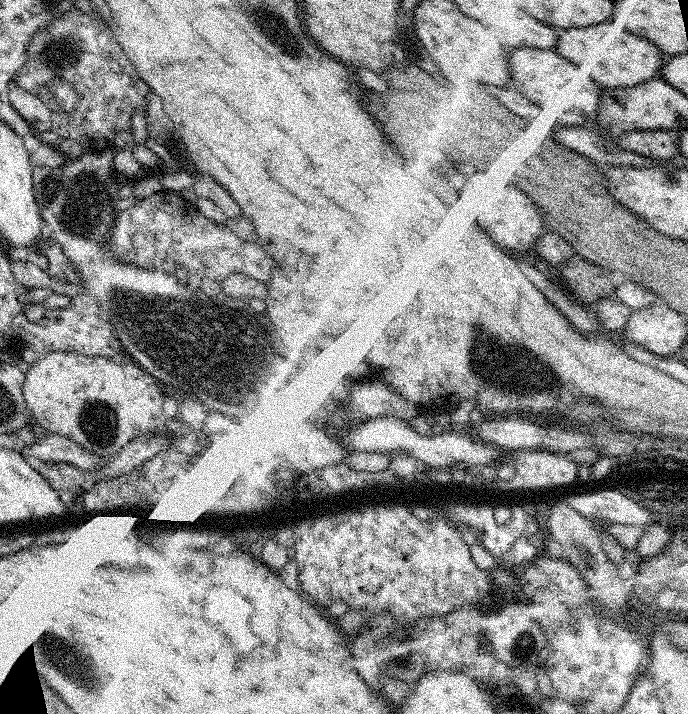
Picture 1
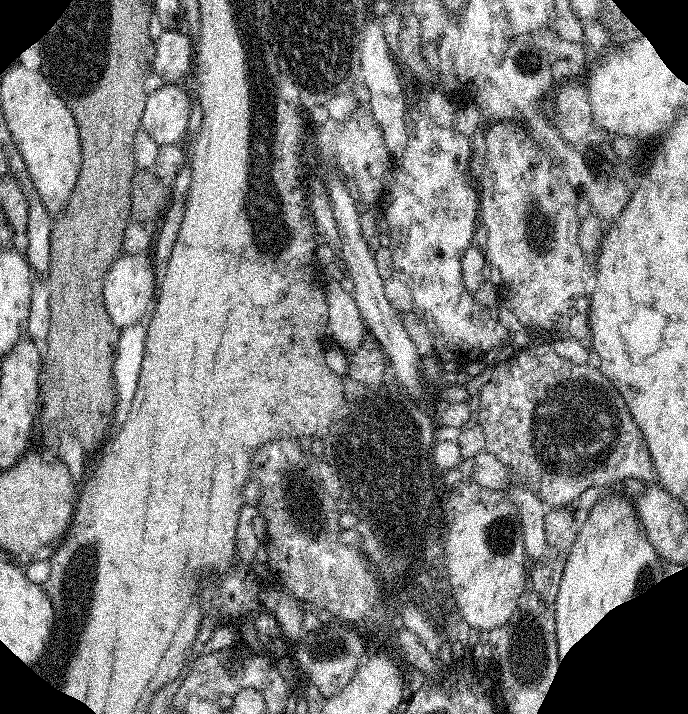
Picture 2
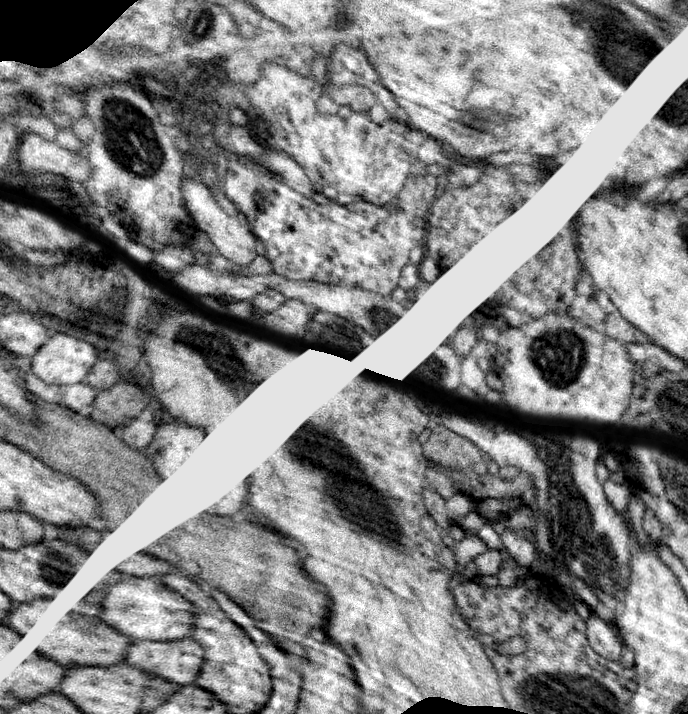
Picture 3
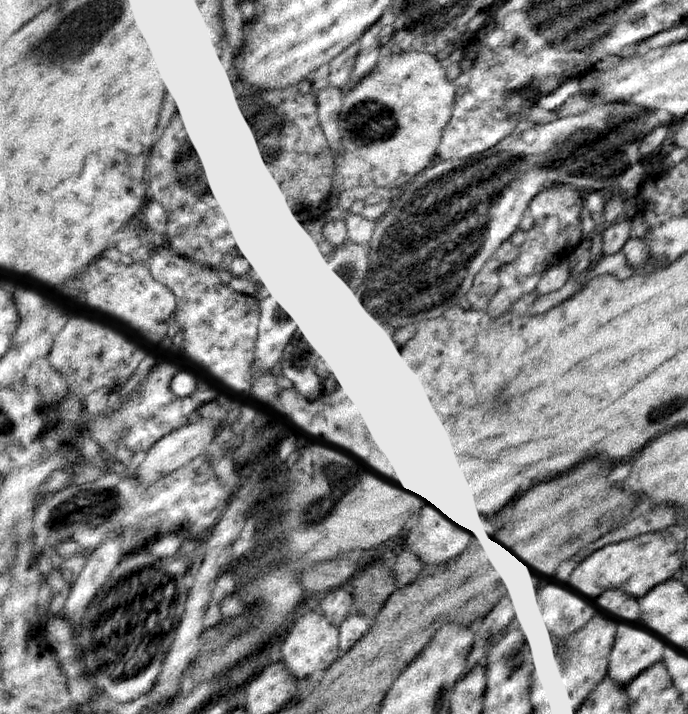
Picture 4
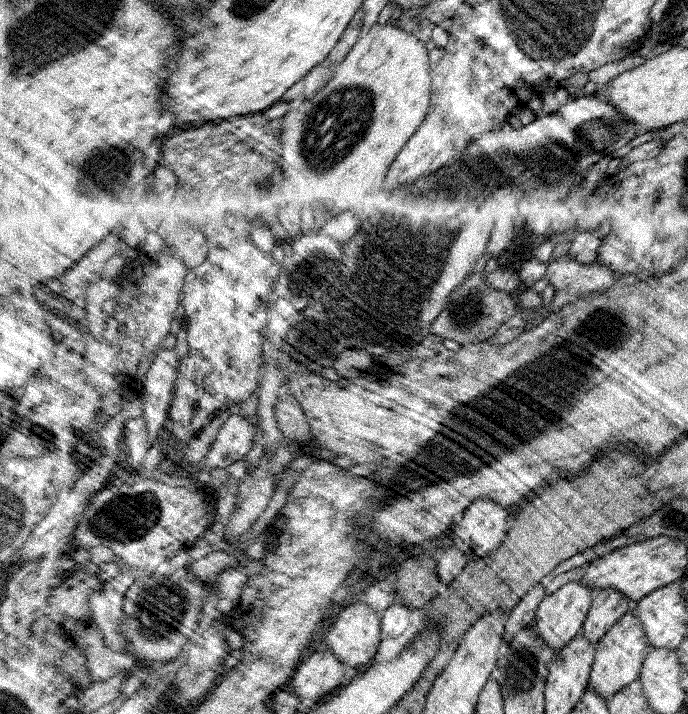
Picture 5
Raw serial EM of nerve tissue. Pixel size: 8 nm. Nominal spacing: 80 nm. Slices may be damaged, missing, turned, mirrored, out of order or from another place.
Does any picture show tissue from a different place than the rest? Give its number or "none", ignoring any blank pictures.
none

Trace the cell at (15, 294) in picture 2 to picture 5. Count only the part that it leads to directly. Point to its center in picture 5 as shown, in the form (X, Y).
(559, 619)

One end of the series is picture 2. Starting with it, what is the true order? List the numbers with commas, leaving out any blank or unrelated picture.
2, 1, 4, 3, 5

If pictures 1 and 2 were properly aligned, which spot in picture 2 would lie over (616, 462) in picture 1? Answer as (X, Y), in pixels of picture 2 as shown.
(298, 87)

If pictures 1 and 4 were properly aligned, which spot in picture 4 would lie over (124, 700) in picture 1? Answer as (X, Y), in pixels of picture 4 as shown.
(27, 52)

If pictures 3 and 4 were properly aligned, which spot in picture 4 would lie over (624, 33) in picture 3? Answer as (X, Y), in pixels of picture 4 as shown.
(45, 46)

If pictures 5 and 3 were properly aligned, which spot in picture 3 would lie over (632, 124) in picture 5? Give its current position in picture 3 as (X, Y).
(624, 612)

